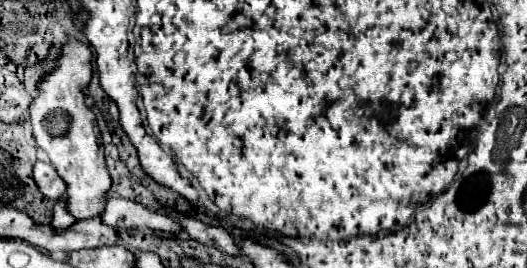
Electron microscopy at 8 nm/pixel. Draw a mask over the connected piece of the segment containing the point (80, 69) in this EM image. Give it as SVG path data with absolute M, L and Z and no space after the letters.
M69 36L67 44L61 48L55 68L39 78L39 96L29 106L35 144L49 156L51 166L67 182L63 206L77 222L101 216L107 204L107 192L111 190L111 176L105 164L101 130L95 114L85 104L85 92L91 78L91 50L83 42Z

